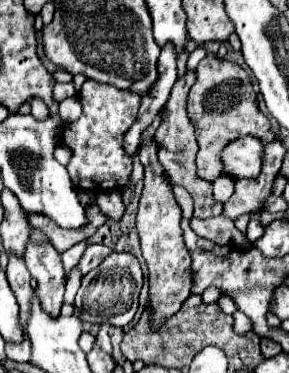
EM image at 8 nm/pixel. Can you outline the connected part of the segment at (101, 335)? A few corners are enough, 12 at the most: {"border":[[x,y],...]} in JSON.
{"border":[[110,324],[100,326],[96,344],[112,355],[113,347],[108,339]]}

